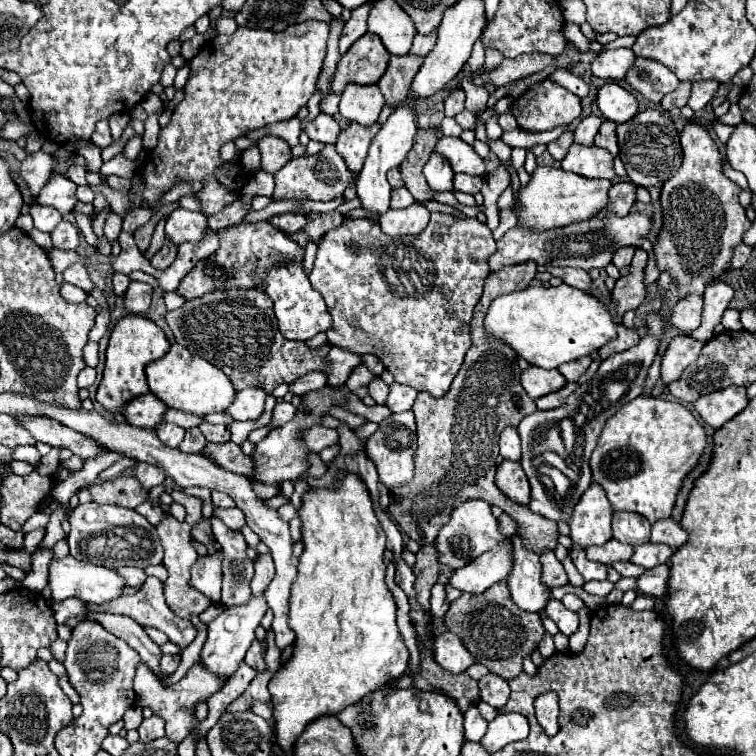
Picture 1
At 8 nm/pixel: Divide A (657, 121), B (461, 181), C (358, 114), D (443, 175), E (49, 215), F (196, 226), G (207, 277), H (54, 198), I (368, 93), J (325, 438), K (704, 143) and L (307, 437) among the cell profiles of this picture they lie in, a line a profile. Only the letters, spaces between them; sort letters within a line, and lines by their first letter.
A
B
C I
D
E
F
G
H
J L
K

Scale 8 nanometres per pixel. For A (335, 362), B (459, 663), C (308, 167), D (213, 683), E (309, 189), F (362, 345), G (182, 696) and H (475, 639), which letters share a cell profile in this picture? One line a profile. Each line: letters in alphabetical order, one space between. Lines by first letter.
A
B
C E
D G
F
H

